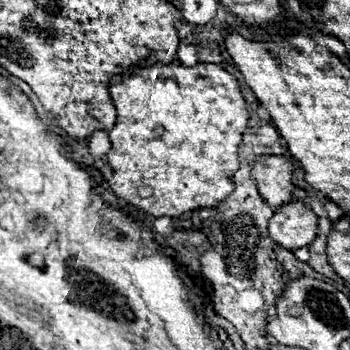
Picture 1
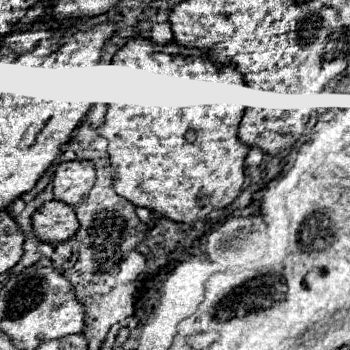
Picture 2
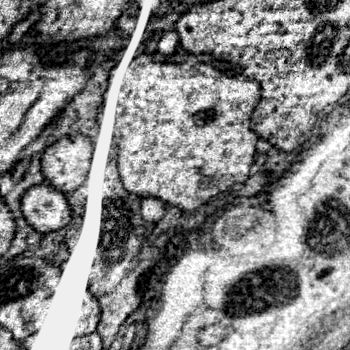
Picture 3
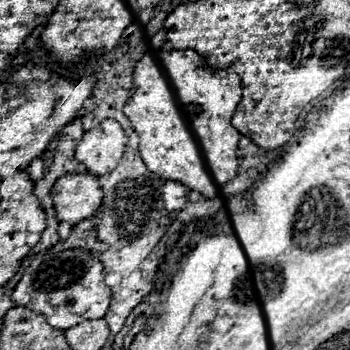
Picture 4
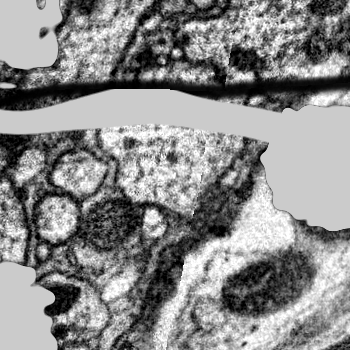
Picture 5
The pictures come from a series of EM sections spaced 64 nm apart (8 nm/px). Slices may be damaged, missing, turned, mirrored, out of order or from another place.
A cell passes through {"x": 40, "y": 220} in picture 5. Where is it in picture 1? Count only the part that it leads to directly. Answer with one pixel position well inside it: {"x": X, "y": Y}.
{"x": 293, "y": 226}

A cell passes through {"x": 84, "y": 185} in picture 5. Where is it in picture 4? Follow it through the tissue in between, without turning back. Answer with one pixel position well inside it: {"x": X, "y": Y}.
{"x": 102, "y": 148}

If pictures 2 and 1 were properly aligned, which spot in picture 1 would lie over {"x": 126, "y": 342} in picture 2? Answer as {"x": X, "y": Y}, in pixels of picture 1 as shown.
{"x": 220, "y": 341}

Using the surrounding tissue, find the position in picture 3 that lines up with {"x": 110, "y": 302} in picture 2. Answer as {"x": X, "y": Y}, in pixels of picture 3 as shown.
{"x": 117, "y": 298}

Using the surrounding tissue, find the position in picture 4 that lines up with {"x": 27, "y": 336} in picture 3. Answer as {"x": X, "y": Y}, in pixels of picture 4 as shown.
{"x": 62, "y": 330}

